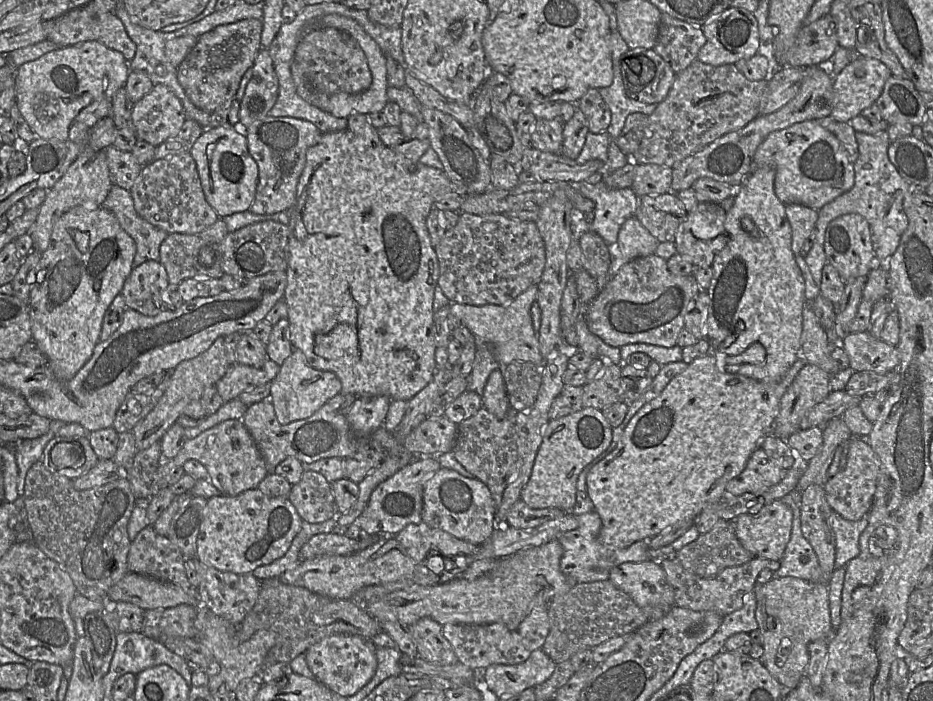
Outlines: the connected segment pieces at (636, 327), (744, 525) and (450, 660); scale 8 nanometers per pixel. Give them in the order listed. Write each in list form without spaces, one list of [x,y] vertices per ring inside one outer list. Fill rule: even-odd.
[[[652,254],[623,265],[597,296],[583,306],[582,316],[591,333],[612,347],[644,343],[670,348],[677,345],[688,306],[701,290],[694,274],[674,275],[665,259]]]
[[[775,500],[757,513],[738,516],[733,522],[742,546],[754,557],[781,561],[792,532],[793,512],[782,500]]]
[[[424,617],[411,628],[419,657],[443,666],[453,665],[459,661],[452,645],[443,635],[443,626],[437,621]]]

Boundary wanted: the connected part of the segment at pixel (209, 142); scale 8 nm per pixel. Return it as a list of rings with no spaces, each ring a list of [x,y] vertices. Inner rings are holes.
[[[234,127],[206,128],[191,151],[205,198],[219,218],[249,211],[256,194],[258,167],[248,151],[246,137]]]

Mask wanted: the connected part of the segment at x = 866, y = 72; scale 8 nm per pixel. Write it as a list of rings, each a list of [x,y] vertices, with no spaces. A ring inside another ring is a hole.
[[[855,58],[833,79],[833,109],[829,117],[837,122],[848,123],[853,118],[860,116],[864,109],[875,104],[883,91],[885,82],[891,75],[888,67],[877,59]]]

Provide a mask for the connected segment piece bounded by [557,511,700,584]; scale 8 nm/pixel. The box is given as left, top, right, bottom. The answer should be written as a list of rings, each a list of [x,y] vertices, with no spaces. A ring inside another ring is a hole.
[[[596,511],[578,515],[577,518],[578,527],[561,534],[557,538],[563,547],[560,569],[573,584],[608,580],[610,578],[610,570],[625,562],[658,561],[658,559],[664,557],[675,556],[679,550],[695,541],[700,535],[694,524],[674,542],[658,550],[653,550],[649,547],[649,539],[639,540],[626,548],[617,548],[613,545],[604,544],[599,540],[602,521]]]

